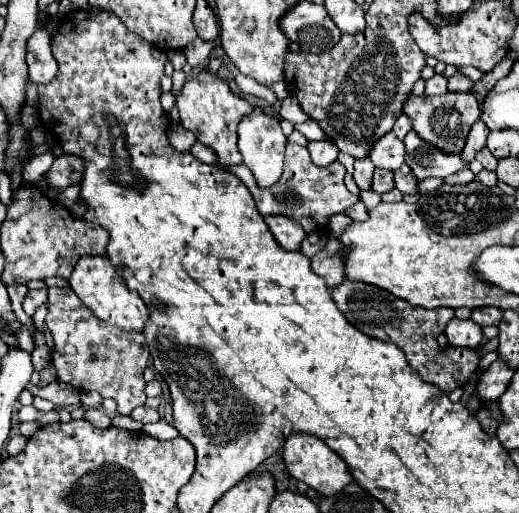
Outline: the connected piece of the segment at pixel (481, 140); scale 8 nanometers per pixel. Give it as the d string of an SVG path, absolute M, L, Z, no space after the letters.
M477 120L471 130L469 130L469 136L467 136L467 142L465 142L465 148L463 148L463 160L465 162L471 162L477 154L477 150L481 150L485 146L485 140L487 140L487 134L489 134L489 128Z

